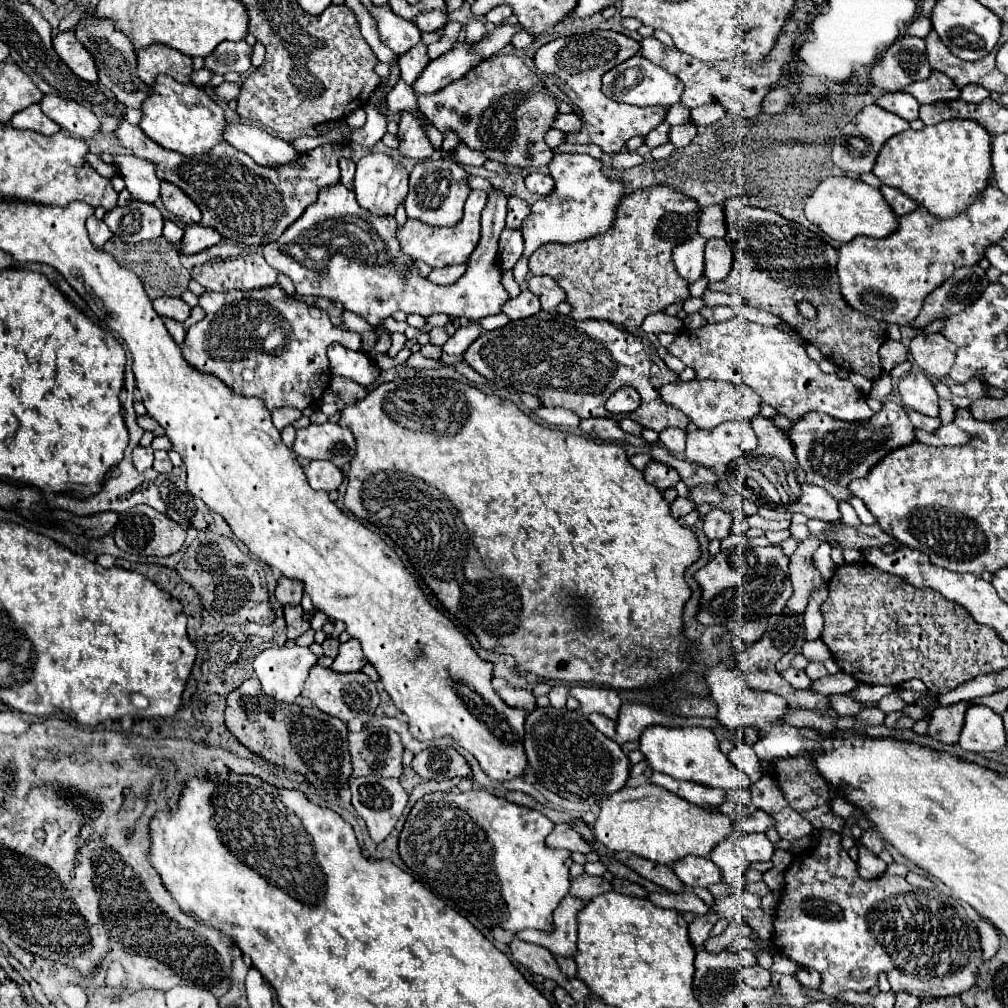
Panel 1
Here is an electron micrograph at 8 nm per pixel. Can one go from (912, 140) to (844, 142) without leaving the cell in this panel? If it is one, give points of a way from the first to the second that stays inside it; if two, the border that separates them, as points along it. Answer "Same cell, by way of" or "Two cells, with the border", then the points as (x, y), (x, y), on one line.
Two cells, with the border (872, 172), (875, 161), (884, 144), (895, 135), (901, 134), (910, 128)

